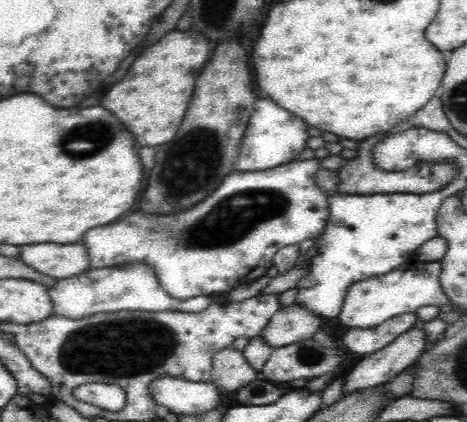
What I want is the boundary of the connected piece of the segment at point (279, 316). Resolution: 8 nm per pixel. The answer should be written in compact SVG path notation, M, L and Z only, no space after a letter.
M291 304L281 307L261 331L260 337L271 348L287 346L295 341L311 339L321 330L321 316L308 312L302 306Z

